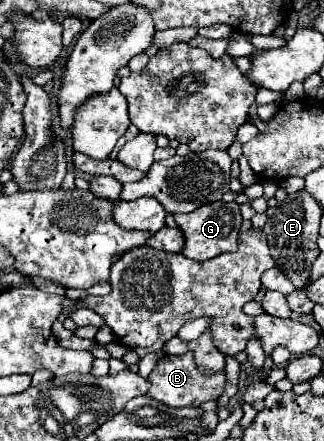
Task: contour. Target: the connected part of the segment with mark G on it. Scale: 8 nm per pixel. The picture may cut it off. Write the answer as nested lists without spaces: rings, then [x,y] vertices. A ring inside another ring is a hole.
[[[211,202],[207,206],[201,206],[199,210],[191,214],[175,214],[175,220],[185,236],[185,248],[183,256],[205,262],[211,260],[223,252],[235,252],[237,250],[237,226],[241,222],[239,216],[239,204],[237,202]]]

